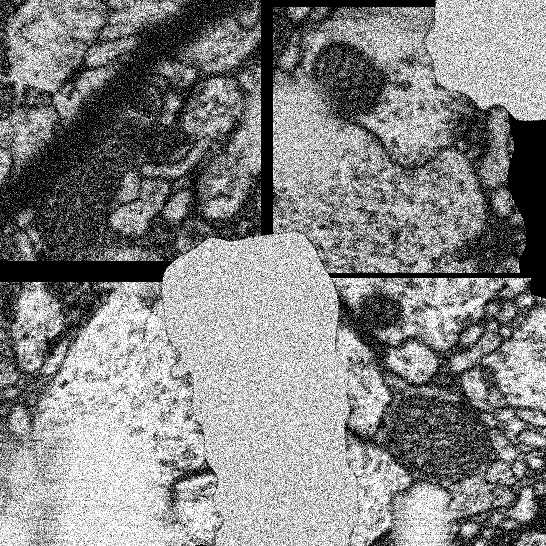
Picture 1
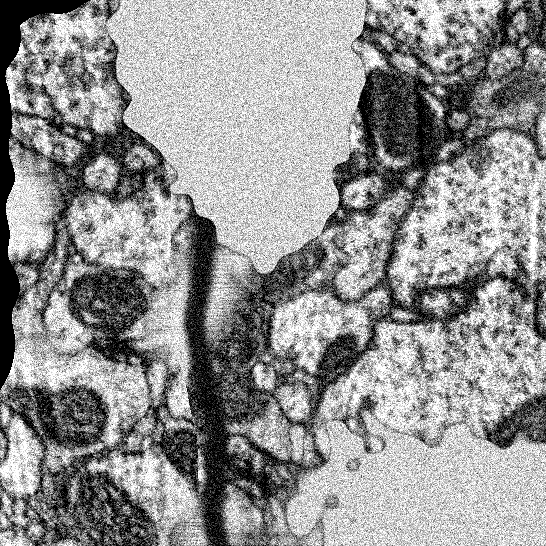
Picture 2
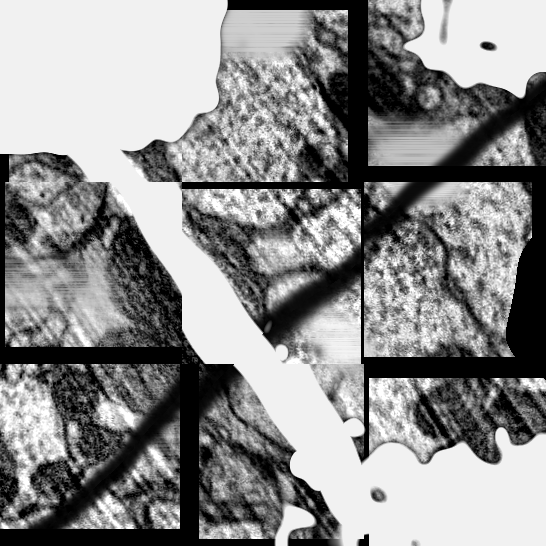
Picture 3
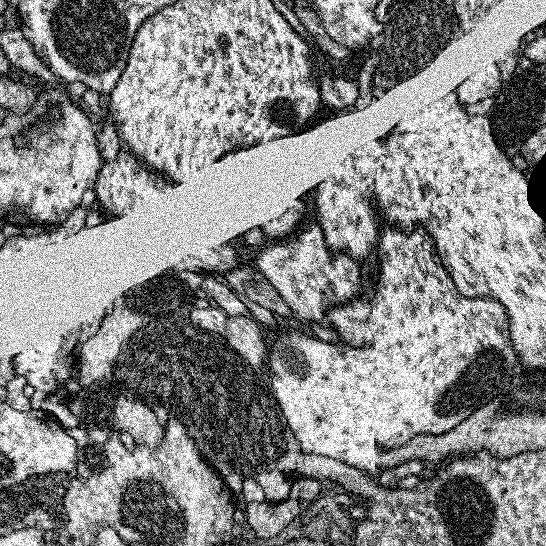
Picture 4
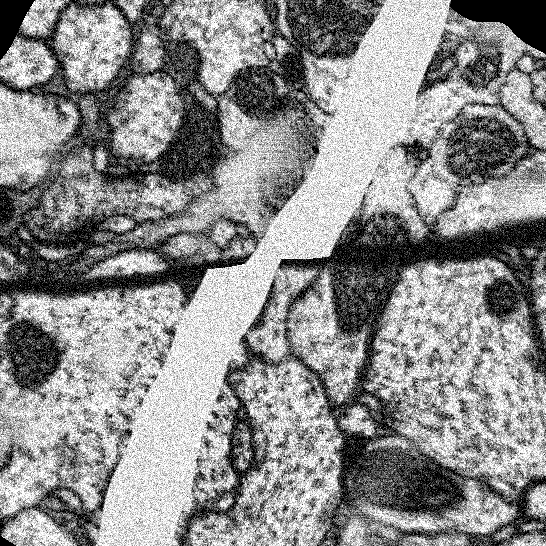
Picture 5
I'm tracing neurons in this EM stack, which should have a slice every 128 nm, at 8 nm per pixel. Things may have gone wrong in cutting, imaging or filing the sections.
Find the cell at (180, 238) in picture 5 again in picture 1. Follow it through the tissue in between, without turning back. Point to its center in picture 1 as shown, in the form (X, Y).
(135, 219)

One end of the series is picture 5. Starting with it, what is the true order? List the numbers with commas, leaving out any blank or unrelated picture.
5, 2, 3, 4, 1

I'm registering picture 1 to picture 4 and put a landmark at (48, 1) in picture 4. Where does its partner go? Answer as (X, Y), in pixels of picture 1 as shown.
(367, 34)

